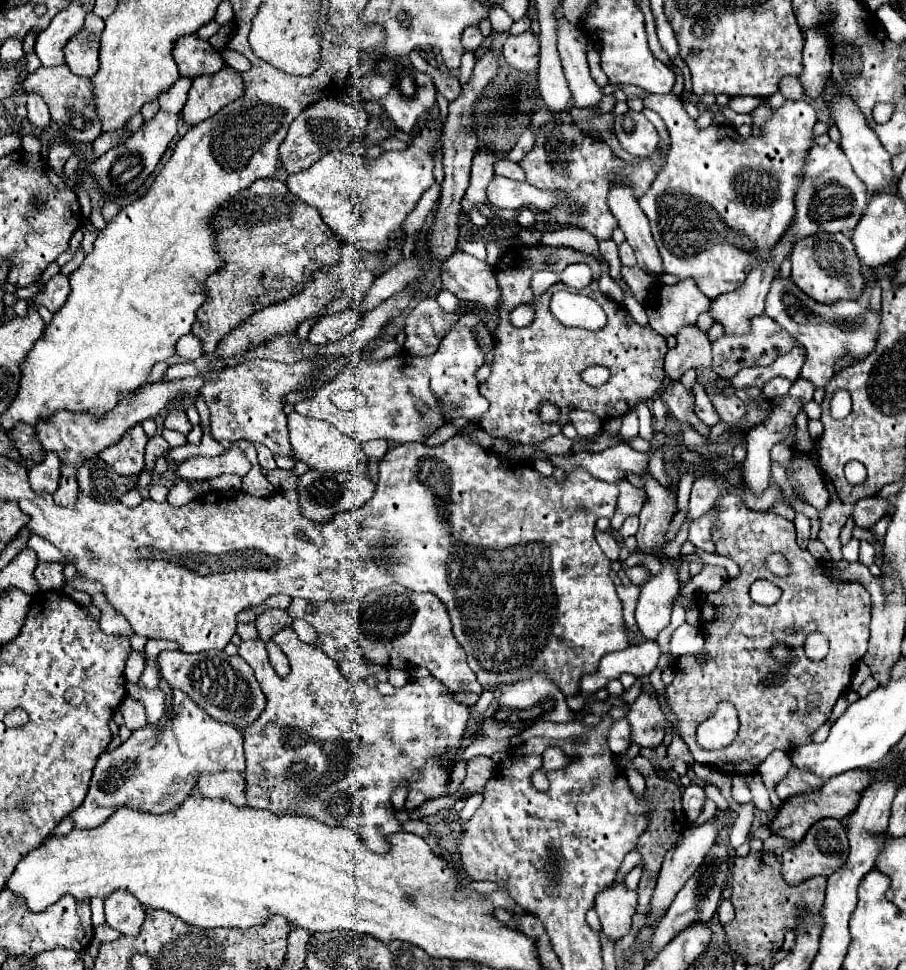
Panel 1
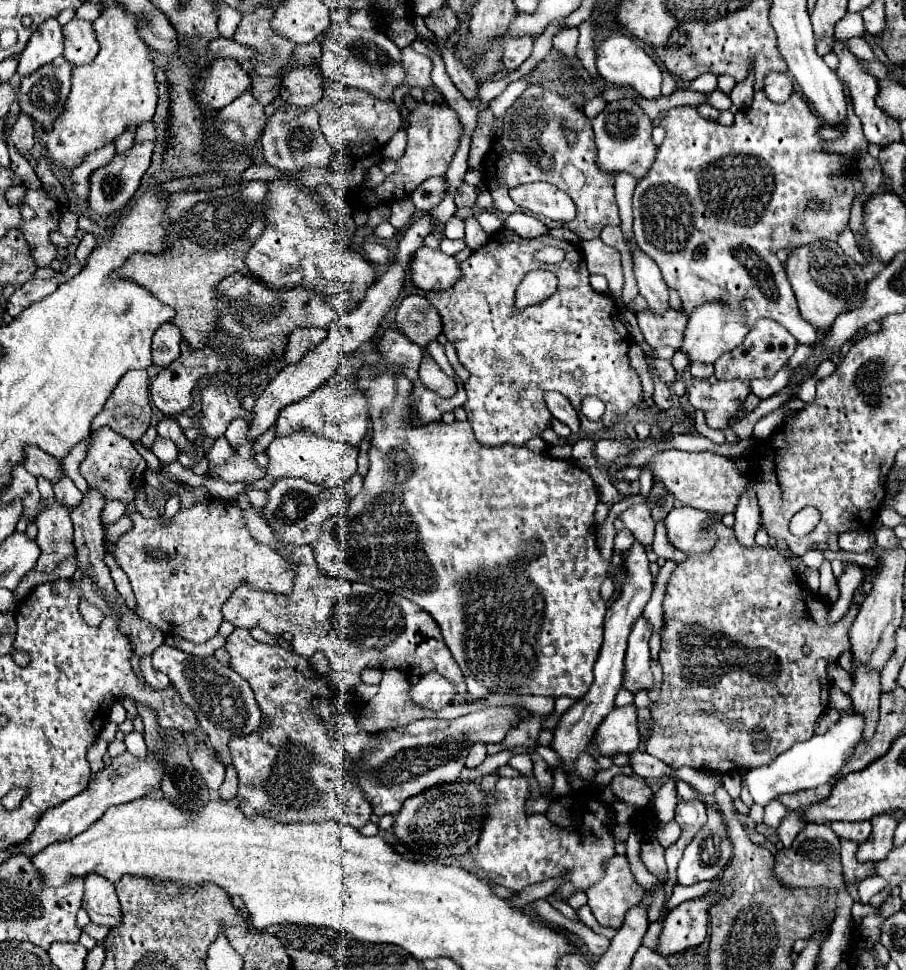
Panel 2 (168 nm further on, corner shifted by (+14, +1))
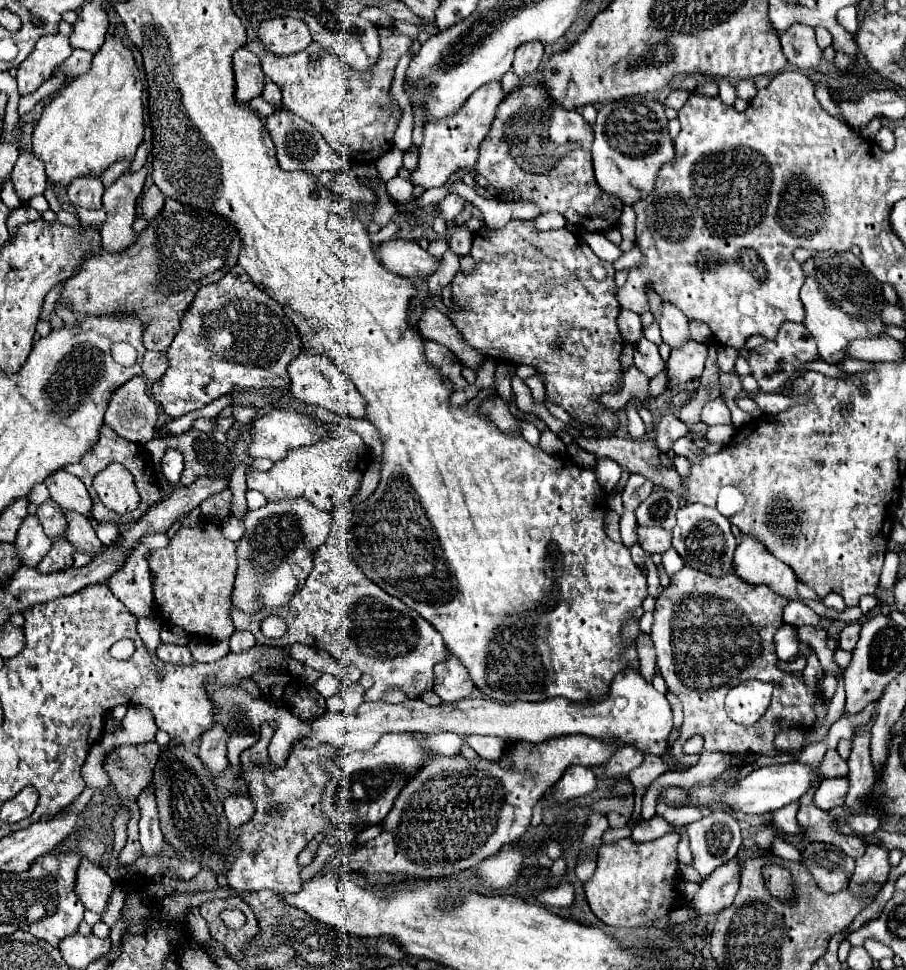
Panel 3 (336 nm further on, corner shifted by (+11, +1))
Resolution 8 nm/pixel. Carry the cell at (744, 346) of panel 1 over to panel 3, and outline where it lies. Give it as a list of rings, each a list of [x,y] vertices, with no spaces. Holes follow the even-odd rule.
[[[782,323],[776,339],[766,341],[764,345],[756,347],[750,353],[750,367],[752,367],[752,375],[756,377],[758,385],[762,391],[778,391],[778,387],[782,387],[800,367],[804,367],[810,361],[818,359],[818,349],[816,349],[816,341],[814,337],[808,333],[808,329],[802,323]]]

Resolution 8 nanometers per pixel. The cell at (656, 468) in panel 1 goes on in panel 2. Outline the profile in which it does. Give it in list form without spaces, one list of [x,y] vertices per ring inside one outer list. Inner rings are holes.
[[[655,483],[647,497],[647,505],[651,509],[653,519],[659,521],[659,519],[665,519],[667,513],[675,507],[675,497],[661,483]]]

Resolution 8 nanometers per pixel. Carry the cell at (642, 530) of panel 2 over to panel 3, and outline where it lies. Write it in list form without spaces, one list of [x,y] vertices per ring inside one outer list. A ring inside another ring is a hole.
[[[638,527],[638,543],[646,553],[662,555],[672,545],[672,533],[660,527]]]

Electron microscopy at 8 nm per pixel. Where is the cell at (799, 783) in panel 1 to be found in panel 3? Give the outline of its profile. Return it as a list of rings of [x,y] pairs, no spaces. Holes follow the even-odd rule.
[[[836,777],[836,779],[822,779],[816,795],[814,795],[814,803],[828,811],[836,805],[844,805],[844,797],[848,793],[848,777]]]

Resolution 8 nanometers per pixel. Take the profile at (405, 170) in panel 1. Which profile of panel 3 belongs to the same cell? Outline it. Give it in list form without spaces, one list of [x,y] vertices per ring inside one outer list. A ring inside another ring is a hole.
[[[490,81],[488,85],[482,85],[460,107],[460,111],[456,115],[452,115],[448,119],[440,119],[440,121],[428,121],[424,125],[424,143],[418,151],[420,163],[418,163],[418,169],[412,173],[410,181],[414,185],[422,185],[424,189],[432,189],[432,187],[444,185],[454,171],[464,169],[464,167],[472,169],[478,159],[478,147],[484,141],[484,137],[488,135],[488,129],[492,125],[494,111],[504,97],[506,95],[502,91],[502,83]]]

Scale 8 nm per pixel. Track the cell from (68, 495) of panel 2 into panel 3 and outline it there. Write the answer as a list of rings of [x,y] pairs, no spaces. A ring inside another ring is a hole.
[[[64,513],[64,517],[68,521],[66,537],[68,537],[68,541],[72,541],[72,545],[76,545],[76,551],[78,553],[96,553],[96,549],[100,549],[102,543],[96,537],[96,531],[92,529],[90,521],[76,513]]]

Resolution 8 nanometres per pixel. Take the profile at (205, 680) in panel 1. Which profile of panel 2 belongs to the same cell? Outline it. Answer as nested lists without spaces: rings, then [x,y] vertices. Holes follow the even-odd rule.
[[[161,645],[157,651],[153,651],[151,665],[153,669],[169,677],[171,685],[181,695],[181,701],[185,701],[185,705],[195,709],[197,723],[207,733],[211,747],[223,757],[225,763],[231,763],[227,749],[229,739],[259,729],[259,705],[247,681],[239,673],[235,673],[229,665],[217,661],[213,655],[195,657],[167,645]]]

